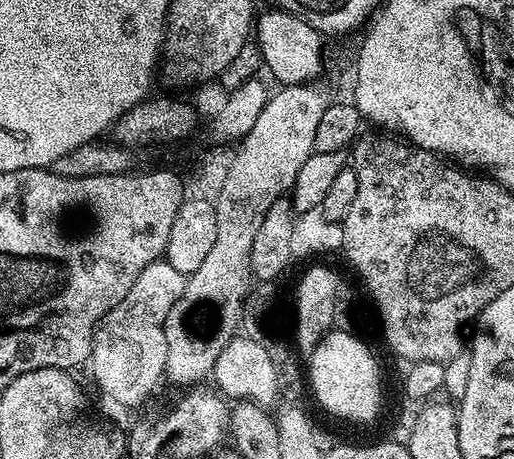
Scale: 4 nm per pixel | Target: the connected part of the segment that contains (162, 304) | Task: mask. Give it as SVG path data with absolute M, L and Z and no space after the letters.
M159 259L148 263L144 271L140 271L140 279L132 283L132 291L108 311L108 315L99 323L94 331L94 342L90 352L88 370L94 376L98 389L114 405L123 405L126 409L134 409L166 376L165 363L168 361L168 340L165 339L165 320L173 305L184 295L187 274L176 271L172 263Z

